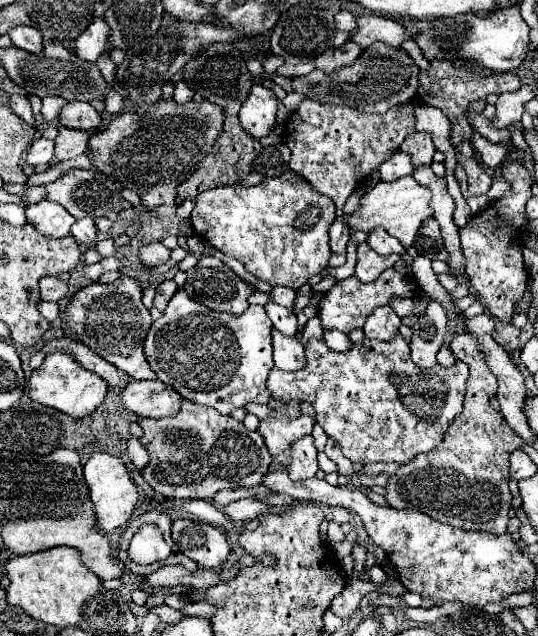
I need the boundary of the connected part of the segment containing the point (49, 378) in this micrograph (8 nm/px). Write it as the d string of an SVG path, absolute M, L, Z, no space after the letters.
M52 353L44 363L32 371L30 377L30 399L42 405L48 405L56 411L66 413L72 419L84 419L96 411L96 407L104 401L108 391L108 385L104 383L102 377L94 375L92 371L86 371L84 367L76 365L72 357L66 353Z

